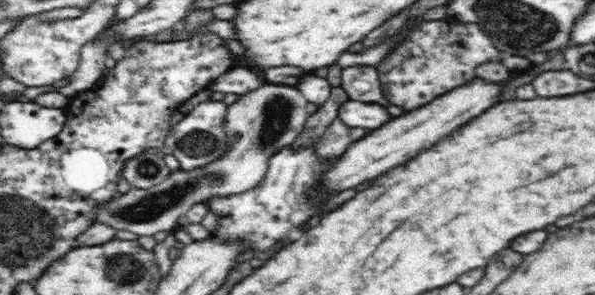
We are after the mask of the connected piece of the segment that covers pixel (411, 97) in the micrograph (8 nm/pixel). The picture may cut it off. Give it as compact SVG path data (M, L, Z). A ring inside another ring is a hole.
M452 19L423 21L376 69L383 87L383 96L391 105L411 111L437 99L439 95L449 93L453 87L461 87L461 83L469 83L469 79L475 77L475 67L501 62L500 52L476 23L459 23Z

